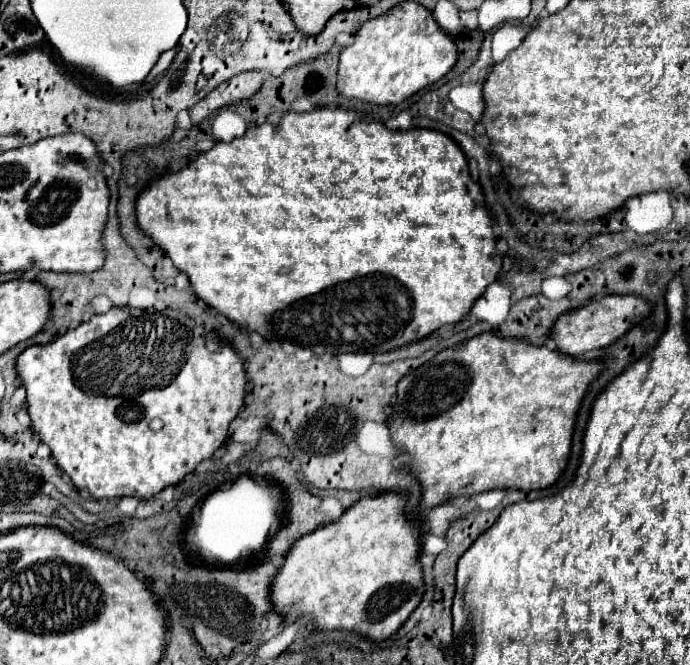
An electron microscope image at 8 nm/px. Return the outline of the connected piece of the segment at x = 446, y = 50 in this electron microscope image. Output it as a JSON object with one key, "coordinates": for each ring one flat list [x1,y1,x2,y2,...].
{"coordinates":[[402,2,382,16,376,16,360,26,354,34,354,44,340,52,338,92,344,98,358,98,370,104,400,104,424,86,438,82,456,62,456,46,432,18,432,12,418,2]]}

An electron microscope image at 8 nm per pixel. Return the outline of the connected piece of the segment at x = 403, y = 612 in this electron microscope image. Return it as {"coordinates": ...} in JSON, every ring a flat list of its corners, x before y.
{"coordinates":[[386,492,380,496,366,496,362,500,358,500,356,504,352,504,340,520,318,528,306,536,302,536,300,540,296,540,296,544,292,544,292,548,288,550,284,564,278,568,278,572,272,576,272,584,270,584,270,602,274,606,274,612,280,614,284,620,308,620,314,632,334,632,334,630,342,630,342,632,354,632,360,634,366,640,372,642,382,642,386,638,390,638,412,614,412,610,418,606,422,594,424,594,424,582,422,582,422,568,418,564,418,554,420,554,420,530,416,524,412,524,406,516,404,516,404,506,406,500,396,494,396,492]]}

